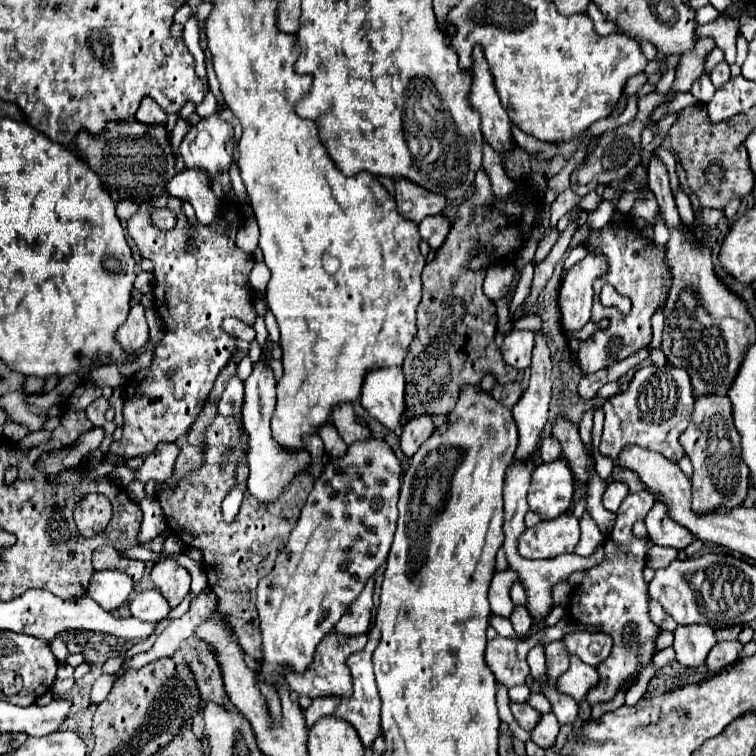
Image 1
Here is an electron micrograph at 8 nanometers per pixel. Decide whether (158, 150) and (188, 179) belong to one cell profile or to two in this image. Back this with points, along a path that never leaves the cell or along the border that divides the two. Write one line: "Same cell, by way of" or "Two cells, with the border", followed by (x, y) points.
Two cells, with the border (166, 193), (166, 182), (171, 181), (171, 179), (177, 174), (177, 171), (179, 169)

